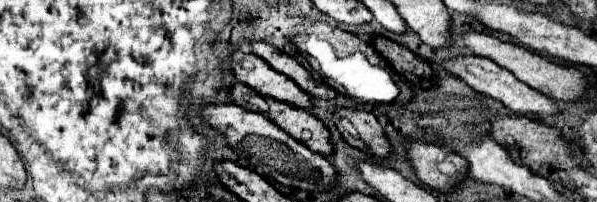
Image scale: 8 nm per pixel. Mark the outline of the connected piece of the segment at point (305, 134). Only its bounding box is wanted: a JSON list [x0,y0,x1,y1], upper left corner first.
[264,97,332,155]

